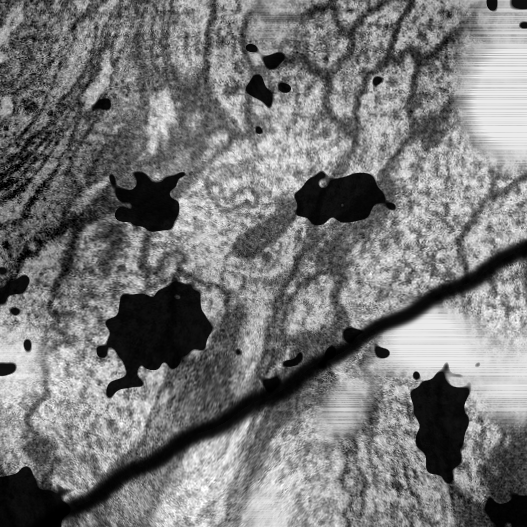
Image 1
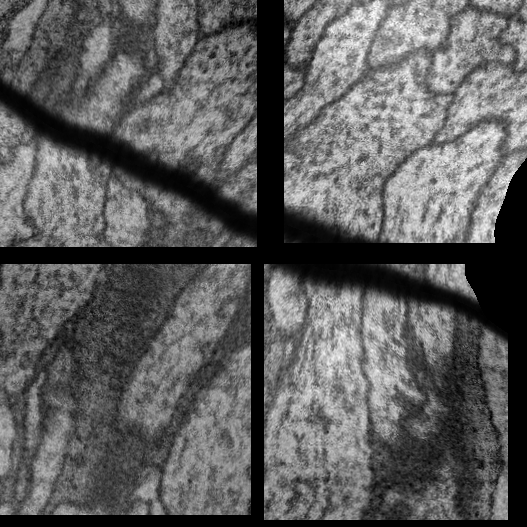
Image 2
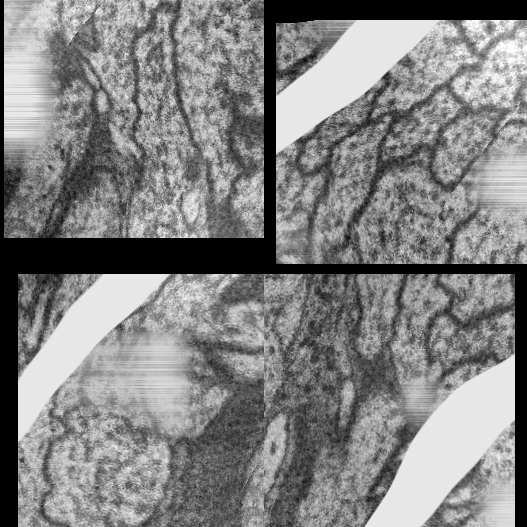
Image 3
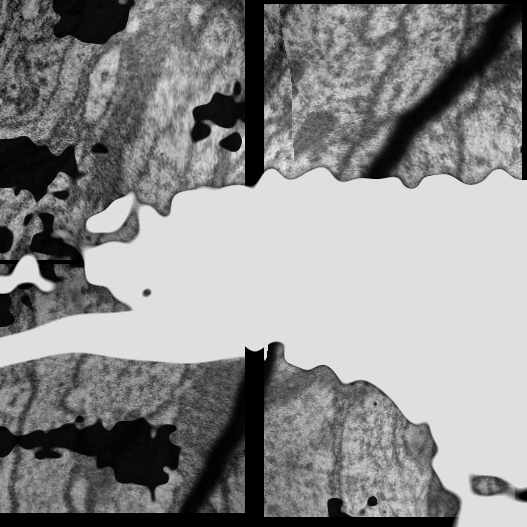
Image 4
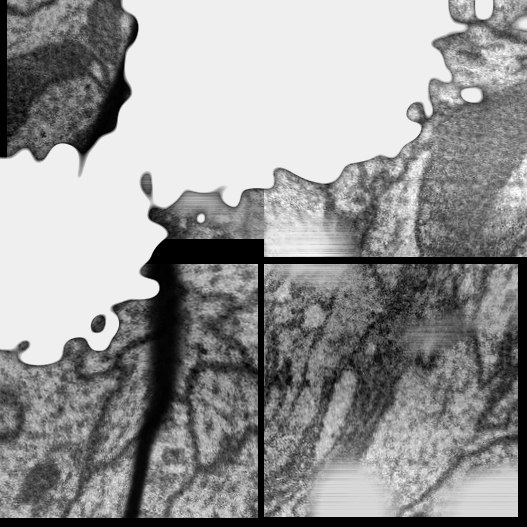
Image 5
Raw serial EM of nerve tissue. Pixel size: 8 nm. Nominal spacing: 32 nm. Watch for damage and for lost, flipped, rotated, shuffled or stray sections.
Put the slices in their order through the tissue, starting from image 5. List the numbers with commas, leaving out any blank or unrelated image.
5, 4, 3, 2, 1

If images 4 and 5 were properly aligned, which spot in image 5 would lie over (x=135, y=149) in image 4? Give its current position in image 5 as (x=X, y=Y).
(x=371, y=461)

